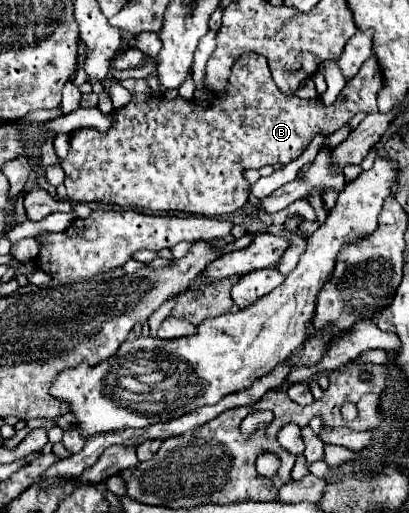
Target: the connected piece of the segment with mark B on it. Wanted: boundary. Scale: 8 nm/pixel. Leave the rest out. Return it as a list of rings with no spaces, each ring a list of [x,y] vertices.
[[[243,53],[231,69],[225,93],[217,95],[211,103],[195,103],[183,97],[169,101],[161,95],[155,95],[147,81],[139,79],[127,79],[121,83],[131,91],[131,101],[121,109],[113,109],[113,123],[109,131],[101,133],[93,127],[83,127],[71,133],[69,155],[63,161],[69,201],[99,201],[119,207],[149,209],[153,213],[177,211],[217,217],[235,213],[247,203],[249,183],[243,175],[245,169],[261,169],[265,165],[277,163],[287,165],[307,149],[317,133],[331,135],[333,131],[347,125],[355,113],[377,113],[377,91],[383,85],[383,77],[377,59],[369,57],[359,69],[357,77],[347,81],[337,101],[333,105],[323,105],[319,99],[305,101],[295,95],[281,93],[271,79],[267,59],[257,53]]]

